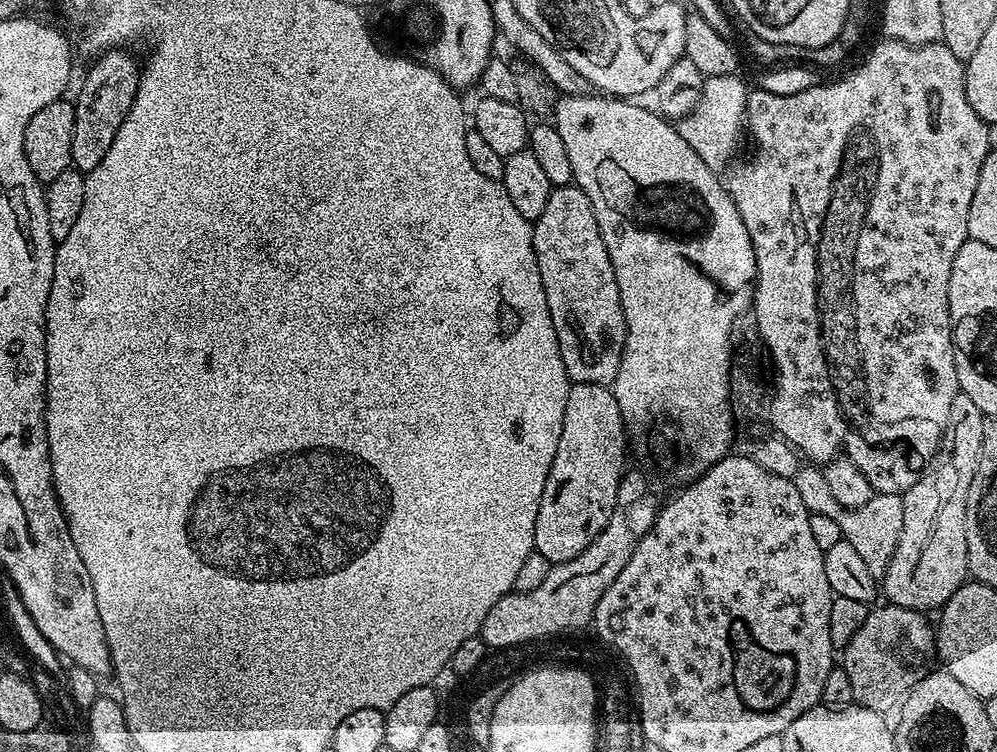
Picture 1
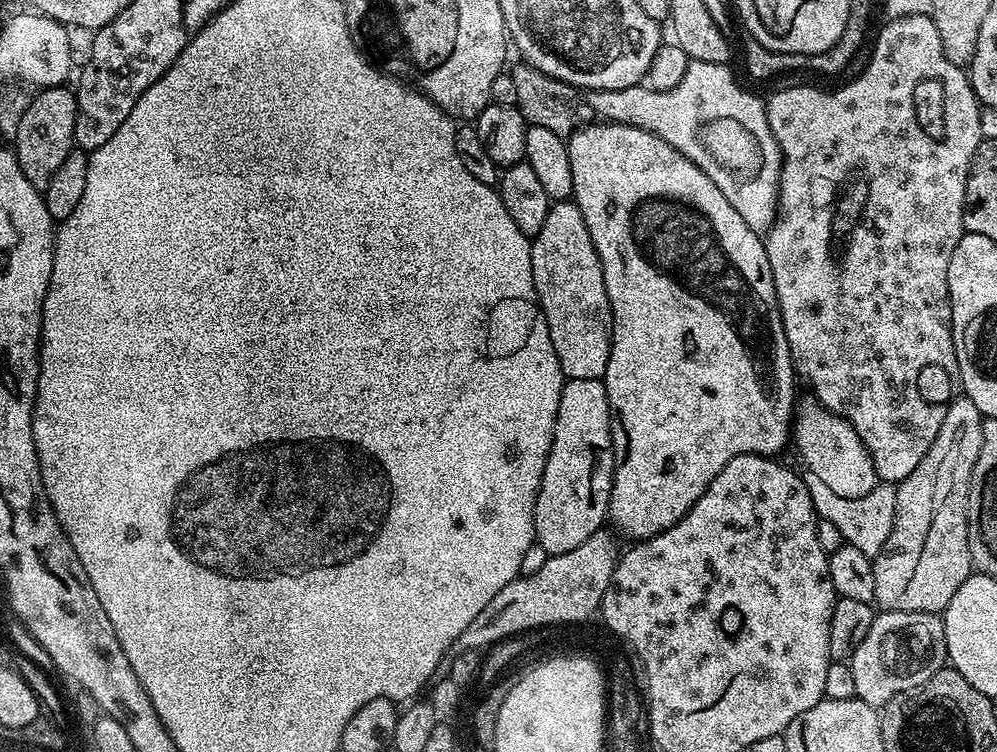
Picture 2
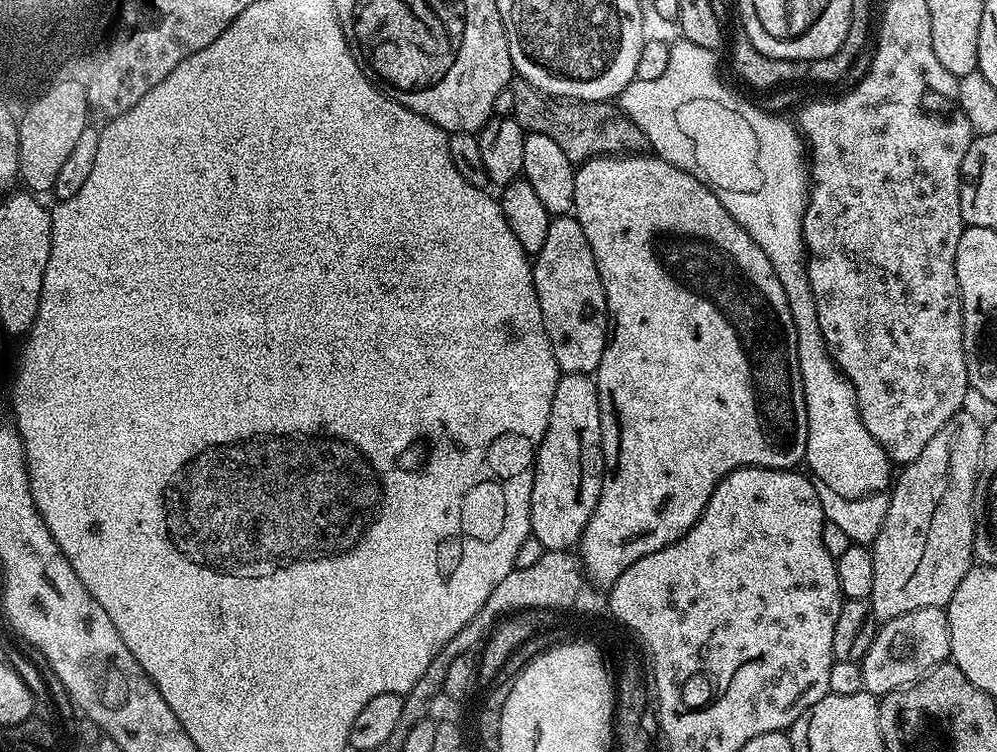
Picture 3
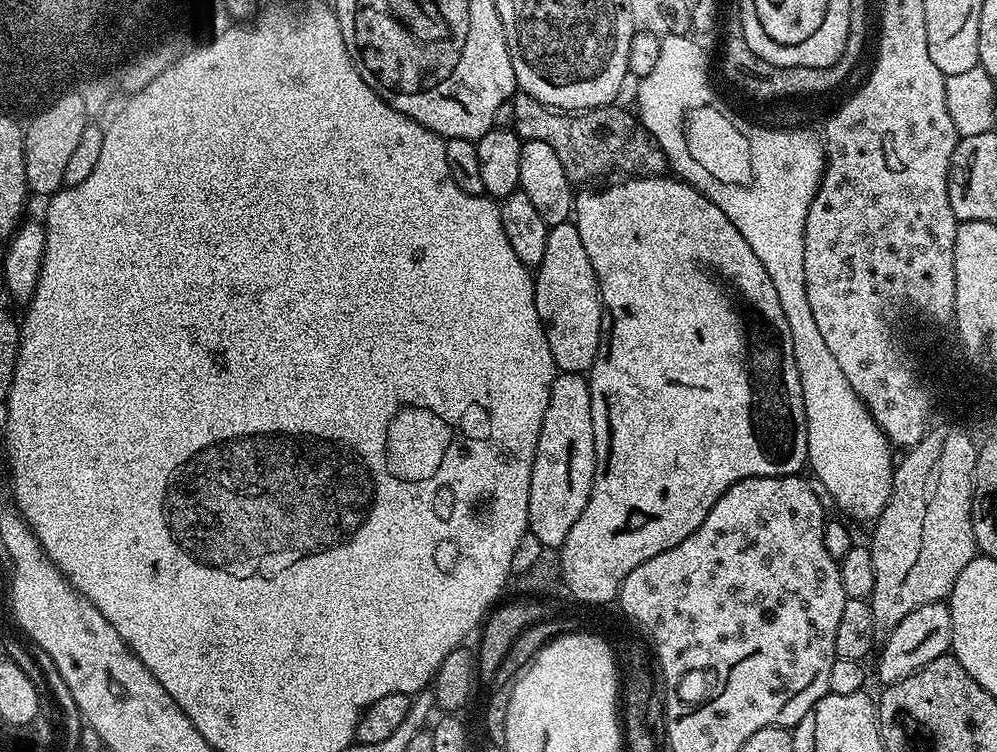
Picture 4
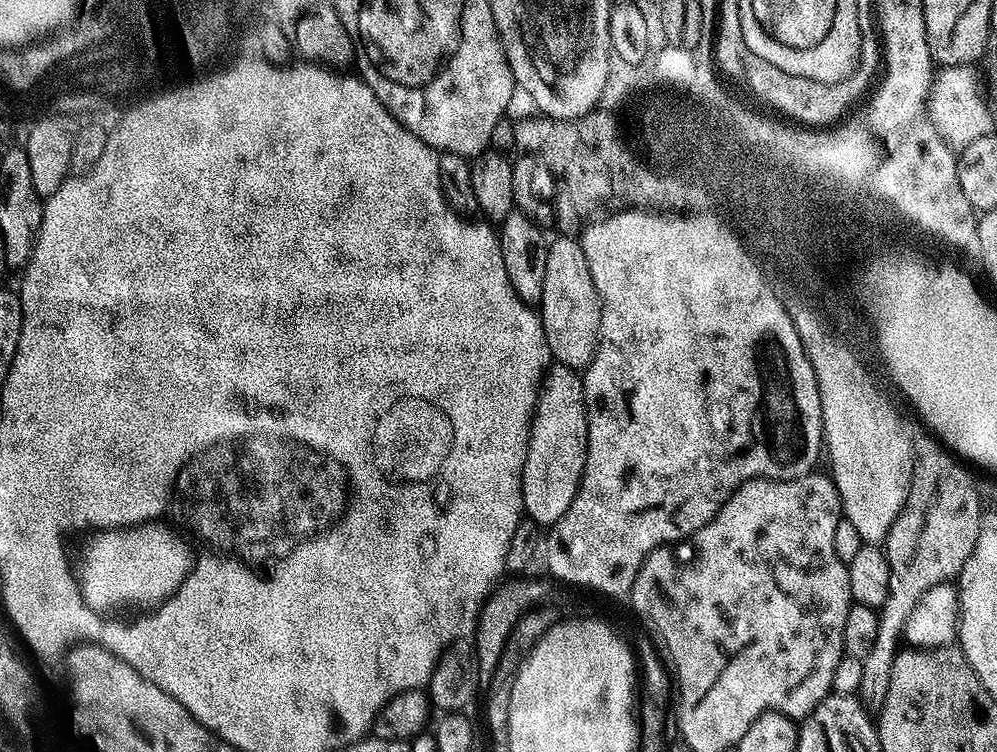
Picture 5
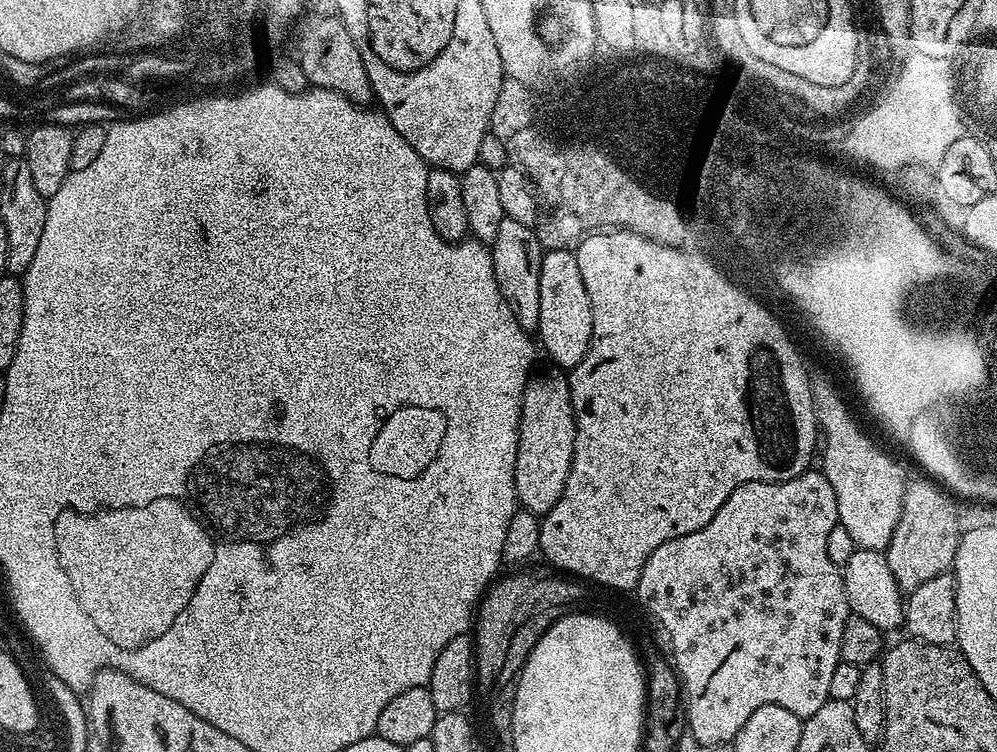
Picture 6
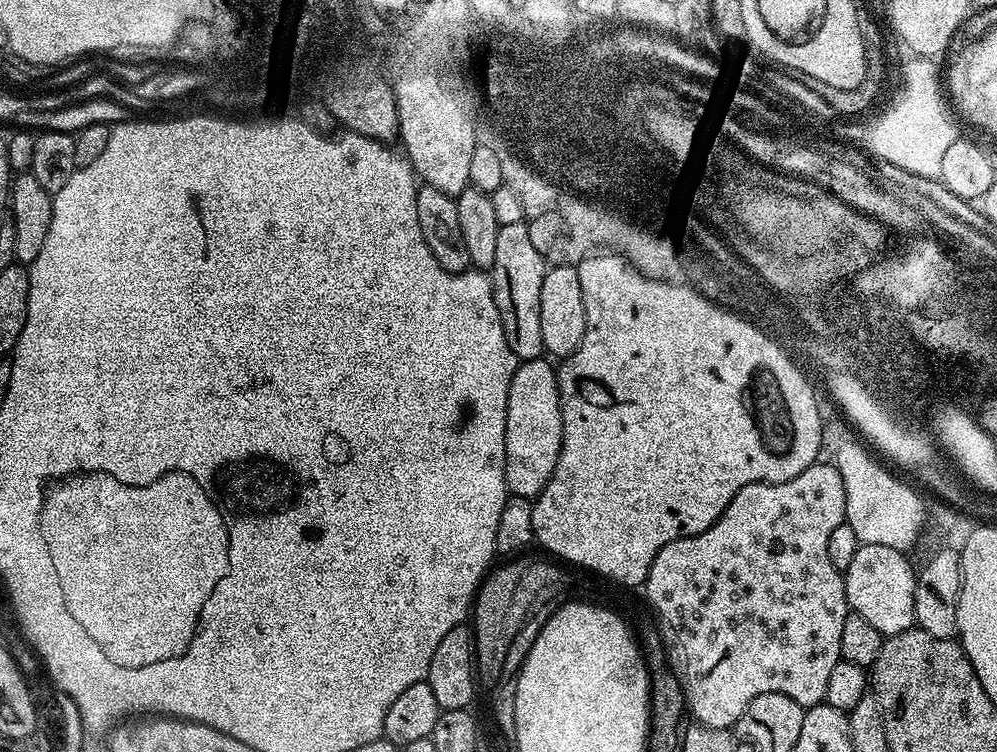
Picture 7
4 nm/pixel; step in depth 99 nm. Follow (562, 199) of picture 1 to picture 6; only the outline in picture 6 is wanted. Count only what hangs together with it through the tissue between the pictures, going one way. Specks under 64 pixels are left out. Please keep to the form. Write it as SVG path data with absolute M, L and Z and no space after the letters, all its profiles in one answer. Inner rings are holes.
M547 250L542 258L538 278L538 340L548 351L555 367L570 370L582 362L592 341L592 307L590 294L586 294L586 282L582 282L582 270L578 270L578 258L572 250Z

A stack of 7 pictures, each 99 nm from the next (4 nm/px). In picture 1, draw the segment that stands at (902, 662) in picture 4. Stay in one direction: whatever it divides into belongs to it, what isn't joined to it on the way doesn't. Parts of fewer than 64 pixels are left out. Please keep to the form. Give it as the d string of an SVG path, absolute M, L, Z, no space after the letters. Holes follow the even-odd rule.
M889 603L883 607L873 607L866 622L862 622L862 630L850 638L842 650L842 667L850 674L855 703L861 708L887 713L888 708L895 709L910 689L928 675L932 659L935 661L938 653L936 633L933 625L928 625L925 613Z

